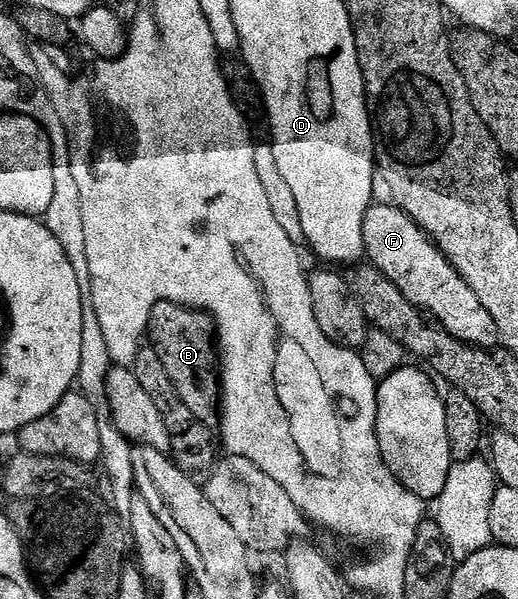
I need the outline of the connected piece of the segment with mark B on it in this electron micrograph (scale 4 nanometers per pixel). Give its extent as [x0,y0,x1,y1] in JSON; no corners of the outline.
[148,301,220,426]

